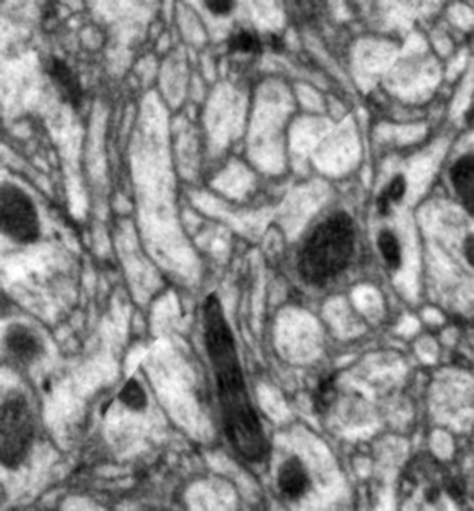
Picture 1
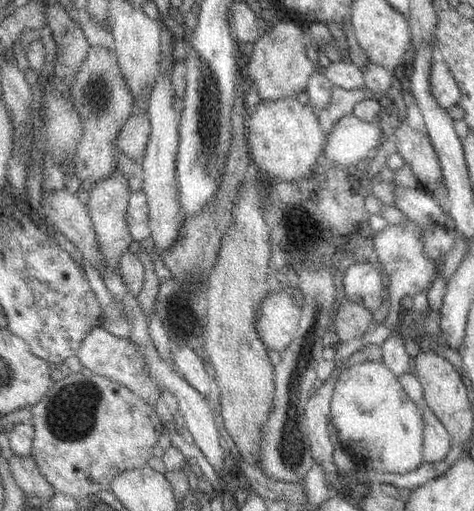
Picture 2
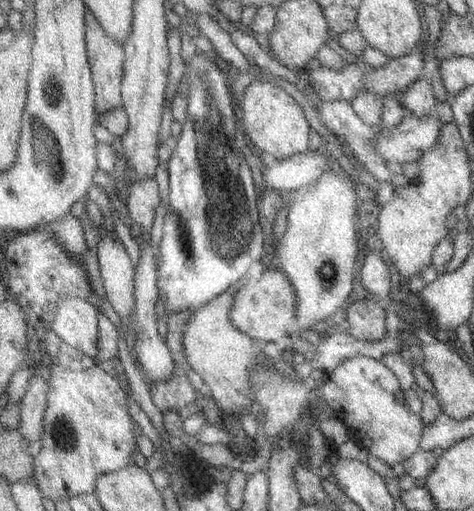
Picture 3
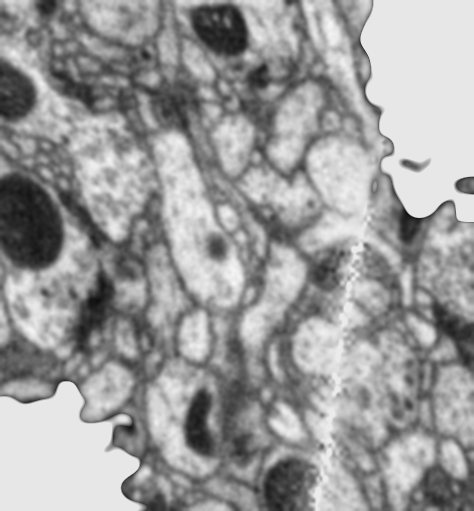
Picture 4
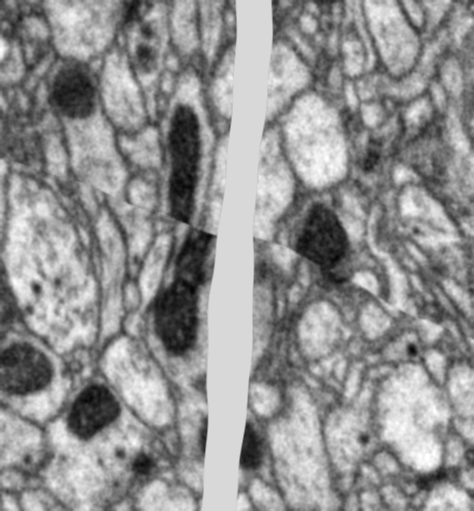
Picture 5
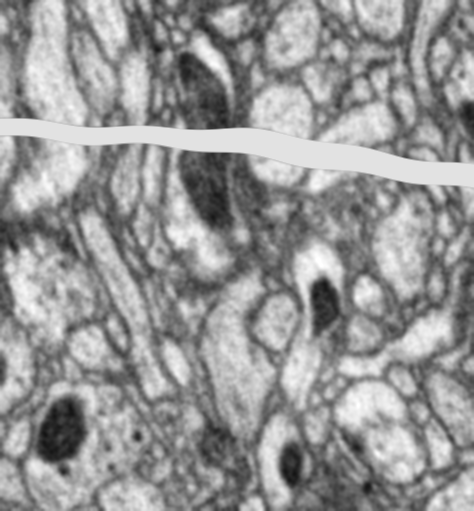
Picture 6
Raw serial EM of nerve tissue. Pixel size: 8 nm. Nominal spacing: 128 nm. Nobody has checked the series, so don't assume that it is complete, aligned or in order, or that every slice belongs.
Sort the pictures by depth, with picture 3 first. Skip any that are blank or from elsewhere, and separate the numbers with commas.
3, 6, 2, 5, 1, 4

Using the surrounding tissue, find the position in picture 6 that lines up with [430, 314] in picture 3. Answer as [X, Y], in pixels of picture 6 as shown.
[429, 330]

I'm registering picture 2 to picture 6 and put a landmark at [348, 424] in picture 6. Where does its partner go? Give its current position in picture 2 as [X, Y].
[342, 415]

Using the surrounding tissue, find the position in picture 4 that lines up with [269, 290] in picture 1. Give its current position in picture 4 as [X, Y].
[280, 302]

